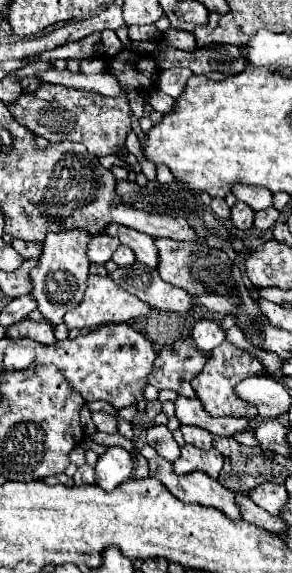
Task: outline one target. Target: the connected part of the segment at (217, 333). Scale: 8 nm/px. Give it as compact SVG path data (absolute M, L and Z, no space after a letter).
M200 320L192 330L192 340L198 350L212 352L220 342L226 340L226 334L214 320Z

